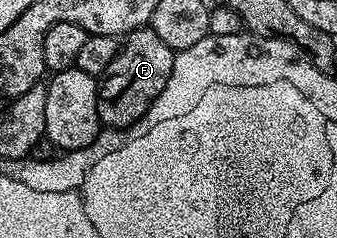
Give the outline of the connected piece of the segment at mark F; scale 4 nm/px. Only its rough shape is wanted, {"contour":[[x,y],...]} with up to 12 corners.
{"contour":[[152,27],[126,33],[97,86],[102,126],[128,129],[171,79]]}

